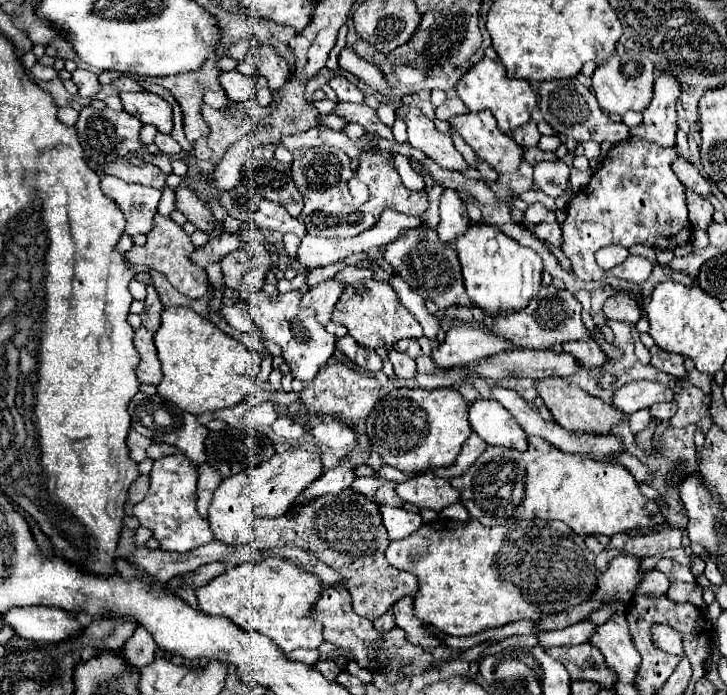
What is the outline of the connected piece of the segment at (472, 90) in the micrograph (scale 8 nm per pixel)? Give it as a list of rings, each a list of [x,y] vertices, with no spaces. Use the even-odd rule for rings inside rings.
[[[483,58],[473,68],[469,68],[469,72],[457,82],[455,90],[457,90],[457,96],[469,108],[469,112],[491,110],[499,124],[499,130],[505,134],[511,134],[513,128],[529,122],[531,110],[537,104],[537,98],[535,98],[535,92],[531,90],[531,86],[525,80],[507,78],[505,66],[501,66],[499,60],[491,60],[491,58]]]

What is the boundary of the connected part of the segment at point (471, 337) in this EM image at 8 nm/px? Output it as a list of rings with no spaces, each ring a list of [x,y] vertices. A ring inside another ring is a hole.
[[[459,326],[445,334],[445,340],[431,350],[431,360],[441,368],[465,366],[479,358],[487,358],[509,350],[509,342],[481,328]]]

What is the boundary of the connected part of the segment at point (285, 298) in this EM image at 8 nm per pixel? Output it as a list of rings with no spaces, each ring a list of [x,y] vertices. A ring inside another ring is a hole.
[[[253,288],[253,296],[251,300],[255,304],[249,306],[249,312],[253,316],[253,320],[261,326],[263,334],[267,338],[271,338],[273,342],[277,342],[281,346],[281,356],[285,358],[285,362],[291,368],[293,378],[301,380],[301,382],[309,382],[315,378],[315,374],[327,364],[327,360],[333,356],[335,350],[335,336],[329,334],[317,320],[313,310],[299,310],[299,300],[301,300],[301,292],[293,290],[287,294],[277,294],[277,296],[269,296],[259,288]]]

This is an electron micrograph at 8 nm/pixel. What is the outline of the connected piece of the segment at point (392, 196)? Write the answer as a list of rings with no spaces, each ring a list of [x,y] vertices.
[[[329,146],[305,148],[293,152],[291,176],[303,194],[305,208],[301,220],[307,232],[323,238],[351,238],[377,224],[377,218],[385,208],[395,208],[403,214],[421,216],[427,210],[427,194],[413,192],[403,186],[395,166],[391,166],[381,154],[363,152],[353,162],[343,150]]]

